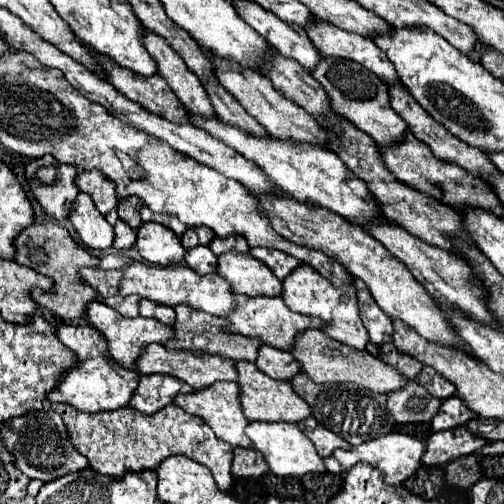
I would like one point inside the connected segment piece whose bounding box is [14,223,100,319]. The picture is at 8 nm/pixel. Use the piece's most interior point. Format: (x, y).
(47, 248)

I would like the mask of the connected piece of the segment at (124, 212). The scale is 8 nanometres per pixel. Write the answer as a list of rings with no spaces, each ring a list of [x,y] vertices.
[[[126,197],[126,199],[118,201],[118,215],[132,229],[138,229],[140,223],[142,223],[140,209],[142,209],[142,201],[138,197]]]

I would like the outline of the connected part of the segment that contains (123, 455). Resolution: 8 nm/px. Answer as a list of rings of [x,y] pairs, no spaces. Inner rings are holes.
[[[52,403],[52,407],[62,415],[74,447],[88,459],[90,467],[102,475],[118,477],[128,471],[156,469],[166,457],[186,455],[212,471],[220,491],[226,493],[232,487],[230,465],[234,459],[234,447],[218,439],[200,417],[194,417],[176,405],[166,405],[154,415],[142,415],[130,407],[102,411],[102,415],[86,415],[74,411],[74,407],[66,403]]]

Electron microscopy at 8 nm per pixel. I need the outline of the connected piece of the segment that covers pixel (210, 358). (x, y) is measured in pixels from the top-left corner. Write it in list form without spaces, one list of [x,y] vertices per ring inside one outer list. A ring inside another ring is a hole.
[[[150,343],[144,353],[138,357],[136,361],[136,369],[140,375],[150,375],[150,373],[166,373],[172,377],[182,379],[184,383],[188,383],[192,389],[204,389],[208,385],[212,385],[214,381],[220,379],[230,379],[236,381],[236,369],[234,369],[234,361],[226,359],[226,357],[214,357],[214,355],[206,355],[206,353],[190,353],[190,351],[176,351],[176,349],[164,349],[158,343]]]

